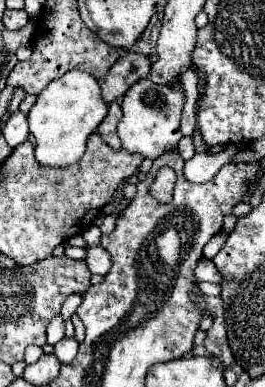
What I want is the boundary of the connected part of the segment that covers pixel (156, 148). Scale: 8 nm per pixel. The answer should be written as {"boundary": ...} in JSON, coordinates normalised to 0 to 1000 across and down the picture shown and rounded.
{"boundary":[[[536,204],[528,214],[506,214],[483,230],[453,276],[460,276],[460,307],[445,313],[445,354],[460,364],[460,385],[574,411],[619,395],[649,395],[649,385],[672,375],[687,354],[679,292],[694,276],[694,235],[679,214],[589,220],[566,204]]]}

